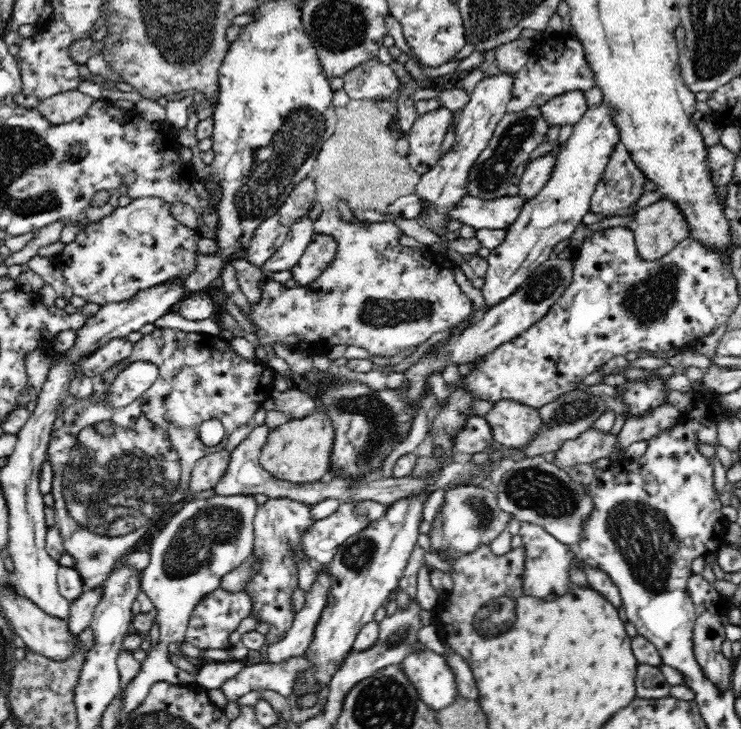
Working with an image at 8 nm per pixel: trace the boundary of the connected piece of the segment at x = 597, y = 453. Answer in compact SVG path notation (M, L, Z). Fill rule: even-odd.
M589 429L576 440L566 440L556 450L556 460L552 463L559 469L566 470L580 463L591 464L599 458L608 458L616 442L618 437L614 434Z

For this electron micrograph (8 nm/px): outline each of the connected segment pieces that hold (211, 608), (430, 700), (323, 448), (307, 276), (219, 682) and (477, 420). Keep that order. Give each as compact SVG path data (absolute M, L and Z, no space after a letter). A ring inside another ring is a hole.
M218 588L210 594L206 594L198 604L196 604L189 619L188 632L186 632L186 642L192 646L203 650L230 650L232 643L230 638L236 633L238 626L253 608L253 597L248 591L228 591Z
M427 649L411 653L400 666L429 708L435 711L447 708L459 696L454 672L444 656Z
M317 406L310 416L291 419L273 428L262 447L259 463L266 472L280 481L313 483L320 481L330 466L330 452L334 446L334 425L322 406Z
M314 234L312 242L306 247L296 266L292 266L292 279L297 287L306 287L315 282L320 274L334 262L337 244L330 235Z
M242 661L210 662L198 664L196 683L208 691L221 689L230 678L235 678L245 668Z
M472 416L467 420L458 432L452 436L454 441L453 452L466 452L466 454L476 454L484 452L494 444L492 427L484 417Z

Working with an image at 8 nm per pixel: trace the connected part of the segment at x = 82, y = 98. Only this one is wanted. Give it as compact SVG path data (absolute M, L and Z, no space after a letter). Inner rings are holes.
M78 90L55 94L38 104L37 109L48 122L58 126L66 125L86 114L95 99Z

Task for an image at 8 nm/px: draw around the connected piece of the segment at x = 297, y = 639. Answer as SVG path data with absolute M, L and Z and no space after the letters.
M330 569L316 575L305 600L303 609L300 609L293 621L293 626L286 632L282 640L268 648L266 664L286 662L288 658L302 656L309 650L310 641L314 639L315 627L322 617L323 607L326 606L326 596L330 592Z

